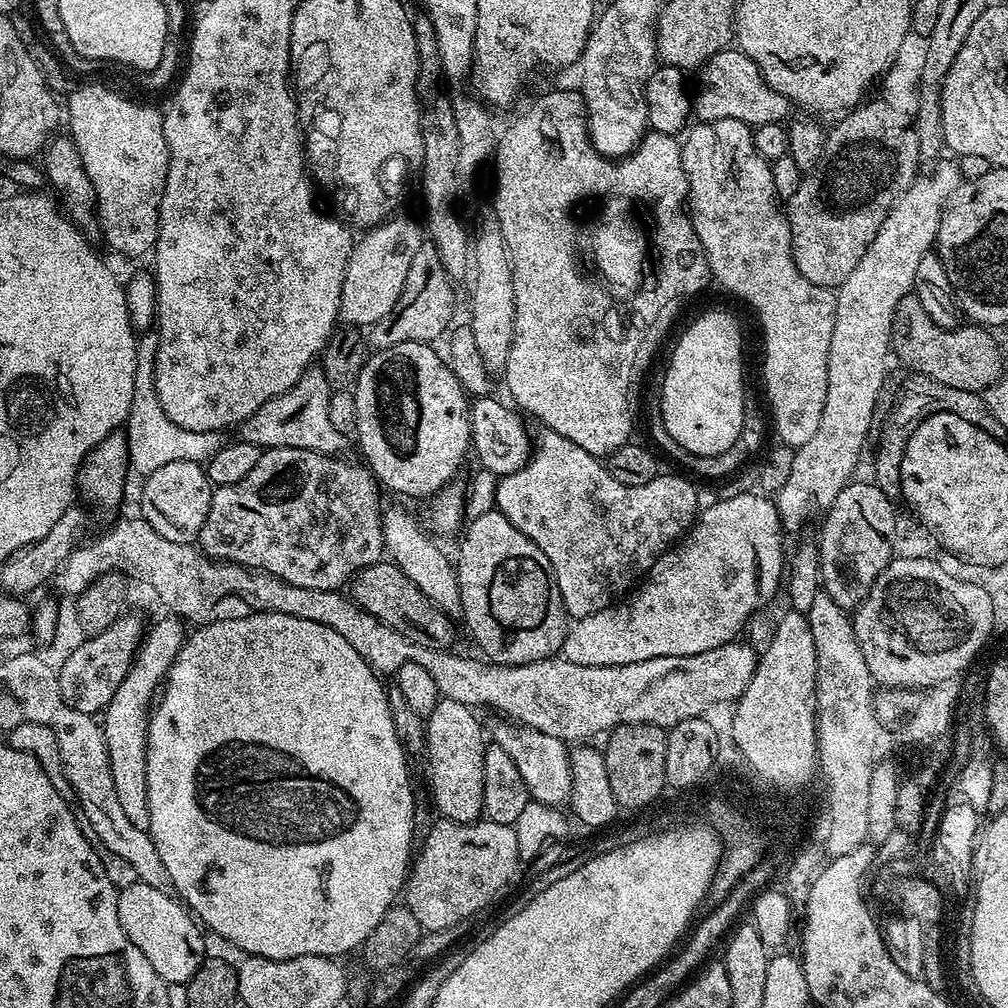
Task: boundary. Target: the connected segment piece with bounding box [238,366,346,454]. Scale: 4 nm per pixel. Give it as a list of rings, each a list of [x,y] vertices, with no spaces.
[[[313,366],[286,394],[275,396],[261,406],[253,416],[239,424],[239,439],[246,444],[257,444],[262,450],[269,448],[301,448],[311,452],[340,454],[346,437],[338,434],[330,422],[330,398],[333,388],[324,376],[324,369]]]

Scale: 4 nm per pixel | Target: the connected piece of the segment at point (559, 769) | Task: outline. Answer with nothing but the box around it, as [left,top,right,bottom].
[490,724,572,806]

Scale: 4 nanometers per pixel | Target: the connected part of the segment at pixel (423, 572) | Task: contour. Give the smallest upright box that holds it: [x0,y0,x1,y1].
[382,512,461,614]

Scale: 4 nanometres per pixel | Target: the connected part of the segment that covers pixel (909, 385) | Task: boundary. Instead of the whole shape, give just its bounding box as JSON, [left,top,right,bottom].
[874,374,1005,498]

